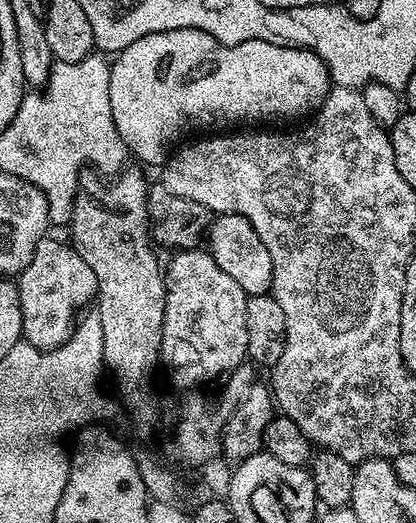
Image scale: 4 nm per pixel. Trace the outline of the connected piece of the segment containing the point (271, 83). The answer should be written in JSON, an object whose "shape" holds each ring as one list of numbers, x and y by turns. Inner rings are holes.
{"shape":[[171,29,139,37,135,45,127,45,127,49,116,52,109,68,111,113,115,129,125,142,125,150,141,163,156,165,164,164,171,148,189,137,184,135,193,130,201,131,197,133,225,133,230,129,244,128,241,127,244,123,265,125,268,119,297,119,308,111,316,112,330,90,327,65,306,47,284,47,267,41,223,45,214,35,199,29]]}

